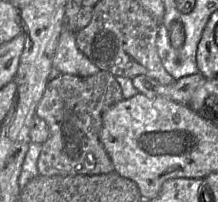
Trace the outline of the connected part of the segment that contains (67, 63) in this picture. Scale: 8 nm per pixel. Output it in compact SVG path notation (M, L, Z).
M64 27L59 35L57 48L53 57L53 68L62 74L81 77L94 75L100 69L93 64L77 47L76 32Z

